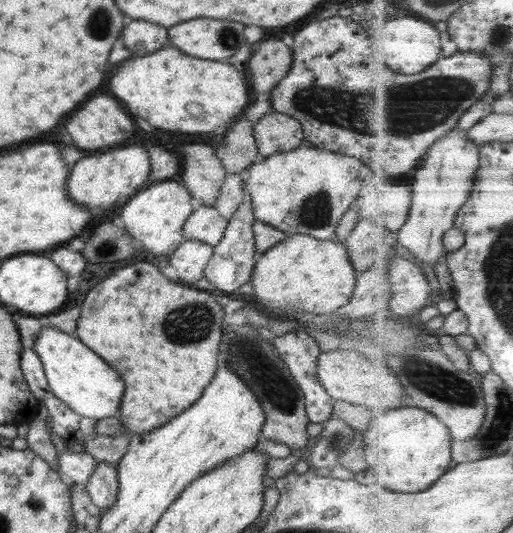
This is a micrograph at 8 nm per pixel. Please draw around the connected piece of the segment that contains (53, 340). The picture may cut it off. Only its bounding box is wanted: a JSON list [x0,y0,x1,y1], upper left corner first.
[33,326,124,419]

